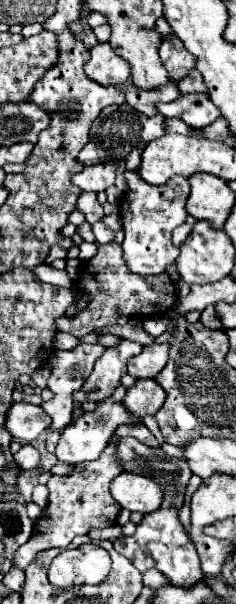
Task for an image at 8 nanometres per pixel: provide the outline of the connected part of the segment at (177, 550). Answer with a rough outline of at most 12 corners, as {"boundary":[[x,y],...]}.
{"boundary":[[177,507],[143,517],[135,535],[113,541],[139,571],[171,585],[203,579]]}

